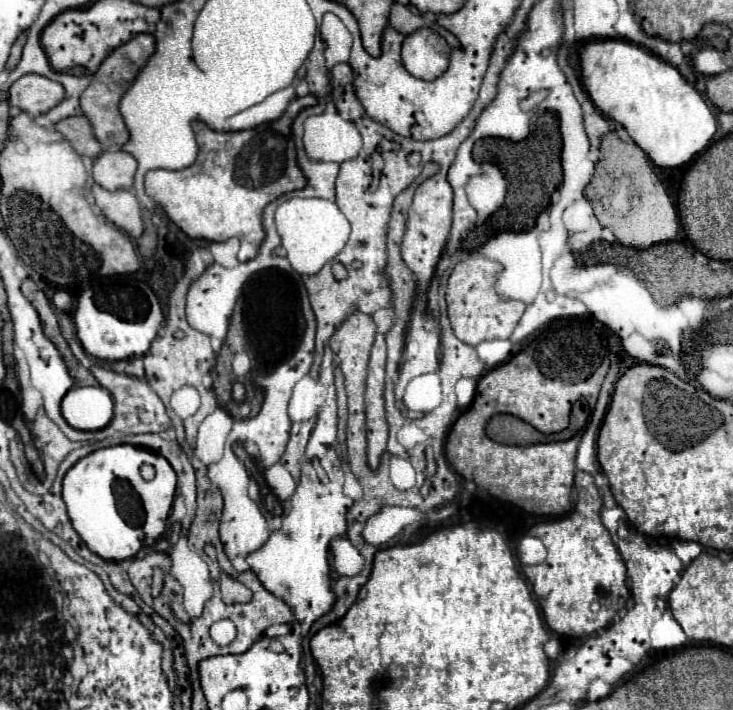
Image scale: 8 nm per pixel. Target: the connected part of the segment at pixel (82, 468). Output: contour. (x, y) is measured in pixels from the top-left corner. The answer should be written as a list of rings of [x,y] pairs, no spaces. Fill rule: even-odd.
[[[115,445],[89,453],[67,471],[63,479],[63,501],[73,529],[85,545],[109,563],[123,563],[163,537],[175,487],[177,475],[165,457],[135,445]],[[145,463],[155,469],[151,481],[141,477],[141,465]]]

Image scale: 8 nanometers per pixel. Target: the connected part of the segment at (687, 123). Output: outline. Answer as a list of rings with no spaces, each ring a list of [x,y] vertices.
[[[621,39],[587,43],[581,53],[581,83],[595,107],[621,123],[657,167],[683,167],[715,135],[717,119],[681,73],[651,51]]]

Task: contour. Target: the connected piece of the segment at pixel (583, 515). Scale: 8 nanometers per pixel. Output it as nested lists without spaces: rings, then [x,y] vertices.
[[[577,471],[575,489],[577,505],[573,513],[557,521],[541,523],[535,529],[535,535],[547,547],[547,559],[535,567],[523,567],[523,573],[533,585],[547,625],[559,635],[583,637],[607,627],[619,611],[625,609],[629,589],[625,585],[625,563],[621,561],[609,531],[601,523],[603,499],[595,479],[589,473]]]

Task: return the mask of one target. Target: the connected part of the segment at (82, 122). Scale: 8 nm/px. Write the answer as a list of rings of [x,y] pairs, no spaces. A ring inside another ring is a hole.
[[[79,115],[79,117],[61,119],[55,123],[55,129],[73,145],[73,149],[79,155],[87,155],[87,157],[95,159],[101,153],[101,145],[93,137],[93,129],[91,129],[87,117]]]

